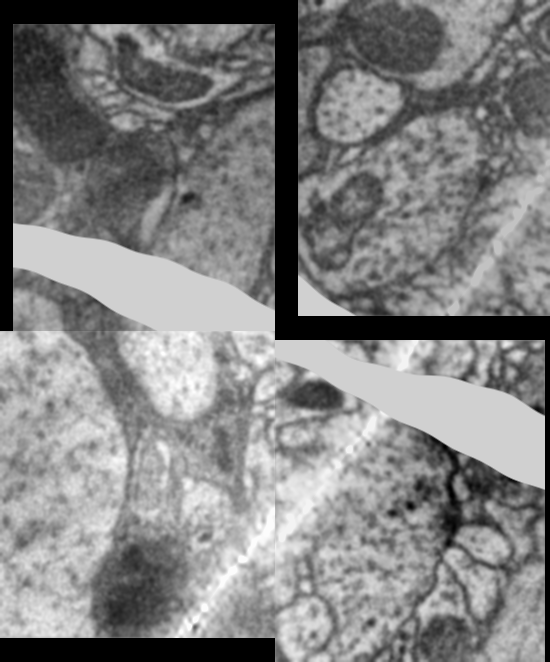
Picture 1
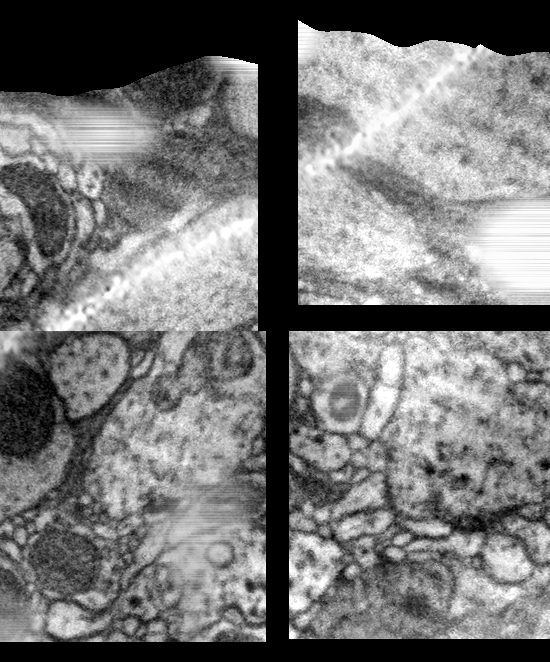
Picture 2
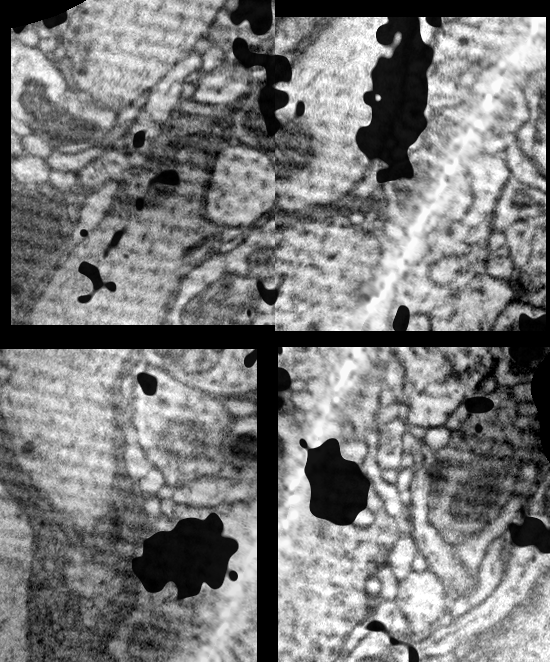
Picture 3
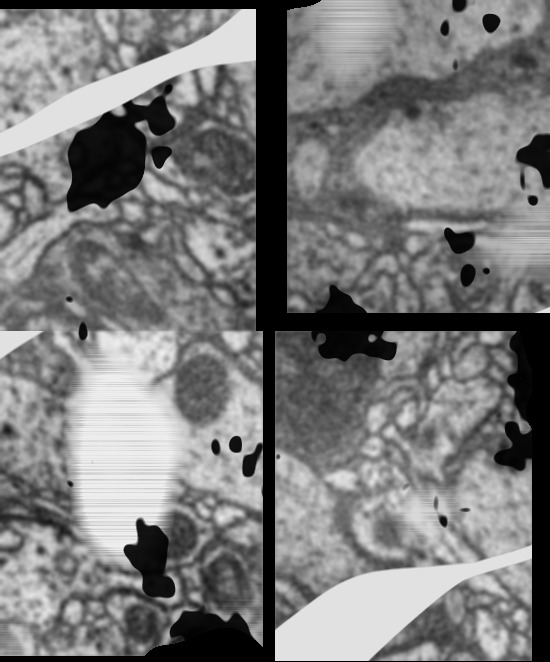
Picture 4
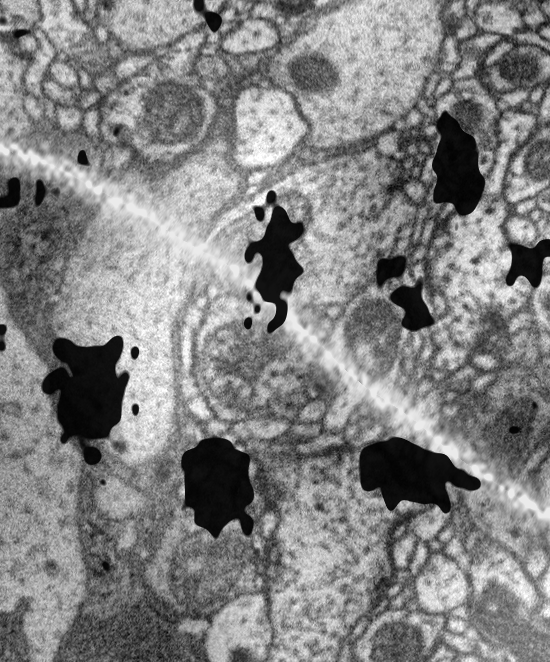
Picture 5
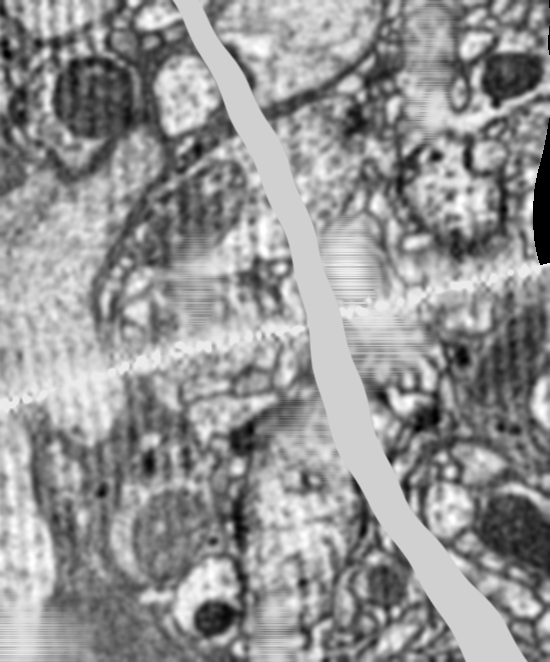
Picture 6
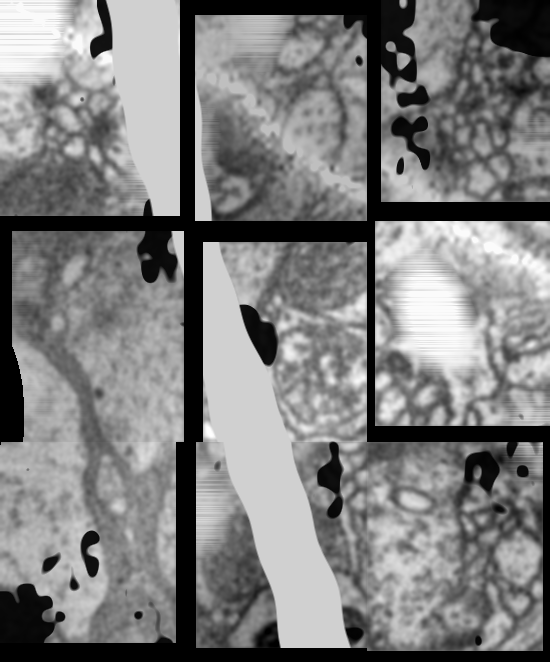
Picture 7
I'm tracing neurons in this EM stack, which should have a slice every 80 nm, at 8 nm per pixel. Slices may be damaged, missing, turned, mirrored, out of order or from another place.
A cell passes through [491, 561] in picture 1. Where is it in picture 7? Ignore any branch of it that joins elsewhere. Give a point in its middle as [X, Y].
[519, 556]

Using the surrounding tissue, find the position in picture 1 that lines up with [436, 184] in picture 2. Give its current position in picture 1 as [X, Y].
[110, 445]

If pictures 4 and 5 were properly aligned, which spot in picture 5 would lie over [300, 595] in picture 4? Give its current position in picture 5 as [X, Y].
[235, 206]

